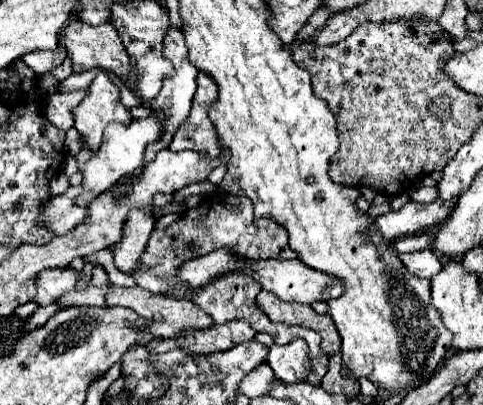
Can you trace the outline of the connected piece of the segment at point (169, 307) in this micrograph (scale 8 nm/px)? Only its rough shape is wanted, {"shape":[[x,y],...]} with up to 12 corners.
{"shape":[[113,288],[107,306],[125,306],[149,330],[177,338],[215,322],[189,298]]}

